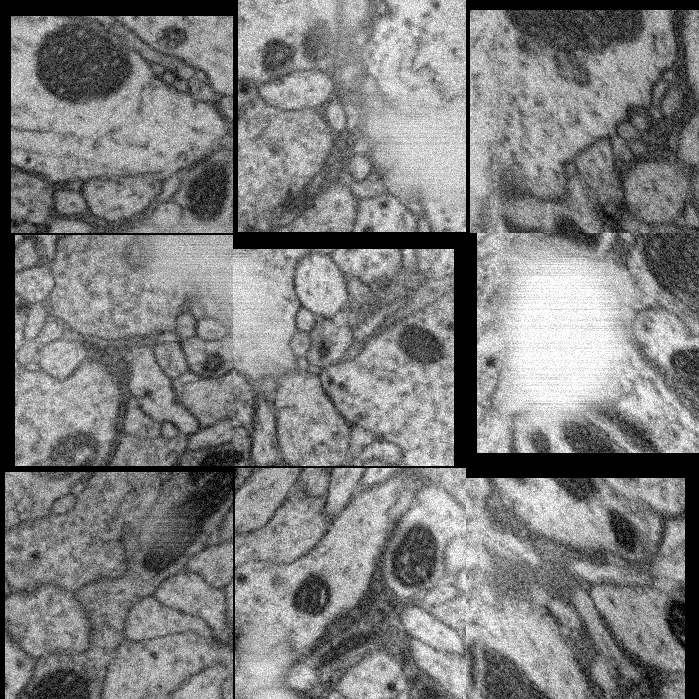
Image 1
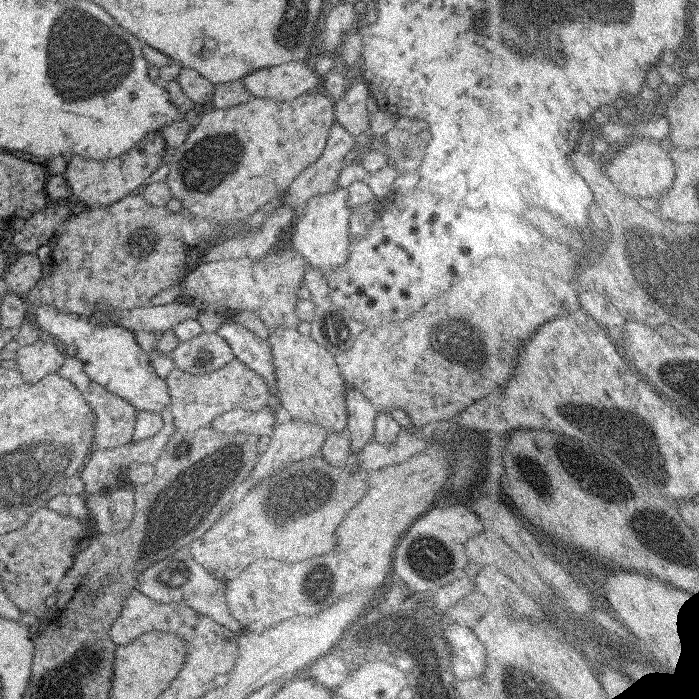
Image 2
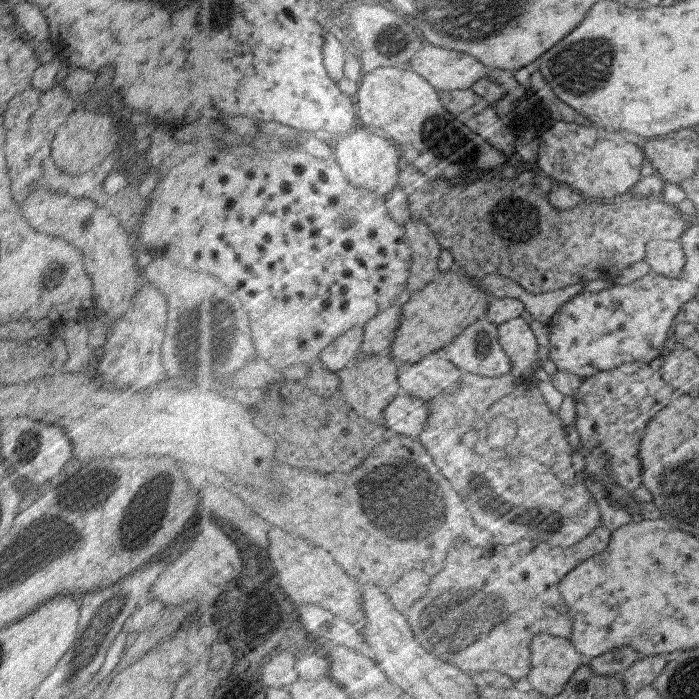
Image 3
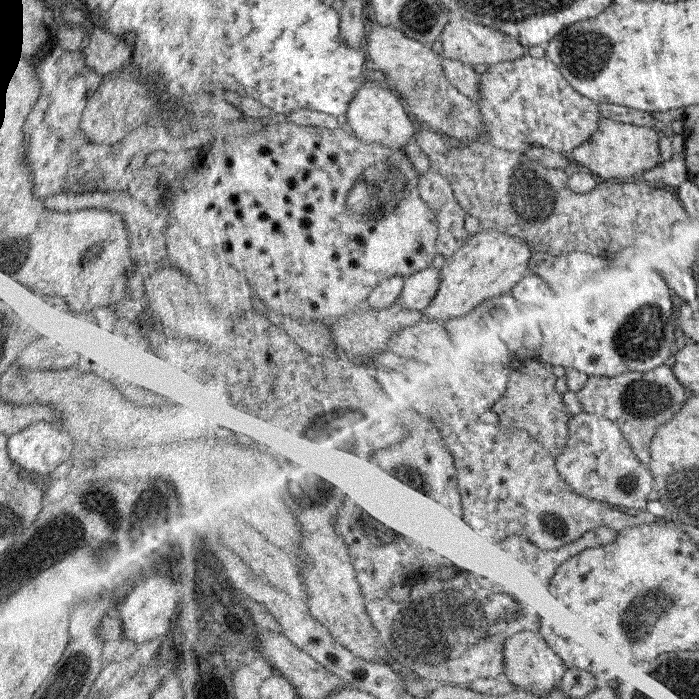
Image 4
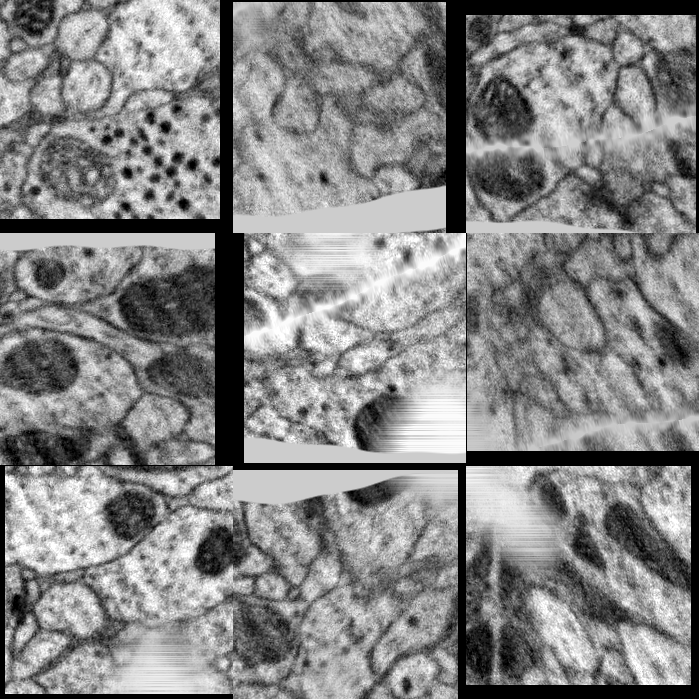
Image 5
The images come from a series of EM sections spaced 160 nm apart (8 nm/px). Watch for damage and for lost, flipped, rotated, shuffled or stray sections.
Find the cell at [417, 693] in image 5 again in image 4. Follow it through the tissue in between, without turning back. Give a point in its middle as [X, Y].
[277, 692]

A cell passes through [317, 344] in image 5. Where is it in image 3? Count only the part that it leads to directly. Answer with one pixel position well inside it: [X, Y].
[432, 379]

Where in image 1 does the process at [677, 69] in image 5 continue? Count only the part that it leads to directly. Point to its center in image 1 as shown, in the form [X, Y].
[212, 359]

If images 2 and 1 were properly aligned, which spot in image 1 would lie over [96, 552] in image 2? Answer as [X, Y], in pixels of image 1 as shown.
[101, 557]

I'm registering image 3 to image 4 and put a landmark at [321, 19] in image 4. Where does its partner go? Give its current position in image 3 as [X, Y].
[306, 32]

